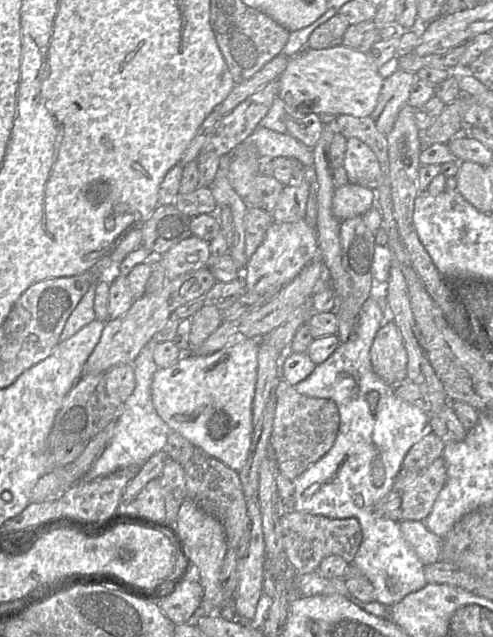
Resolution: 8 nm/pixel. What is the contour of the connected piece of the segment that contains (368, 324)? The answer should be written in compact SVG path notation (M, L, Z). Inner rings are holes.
M375 243L374 245L374 254L373 254L373 262L371 267L372 272L372 288L370 291L370 296L363 303L361 310L359 312L356 324L353 328L353 331L348 338L347 341L343 343L339 343L336 350L321 364L318 364L312 373L302 380L301 382L293 385L293 388L303 395L315 398L325 398L333 400L339 410L339 427L336 438L334 440L331 448L324 454L318 461L308 467L303 473L294 478L293 484L295 488L294 494L294 510L298 512L306 512L314 515L325 516L331 519L348 519L355 518L359 525L364 528L365 521L371 521L373 518L381 518L382 516L375 513L376 504L386 496L386 494L390 491L395 478L401 470L402 462L405 458L405 455L409 451L409 449L417 443L429 430L429 422L428 422L428 414L422 408L421 405L417 403L411 403L402 400L397 397L392 389L390 384L383 381L372 368L371 360L370 360L370 348L373 343L374 337L384 323L386 319L389 318L389 307L387 305L387 281L389 279L390 267L392 262L392 254L387 244L385 246L380 246Z

